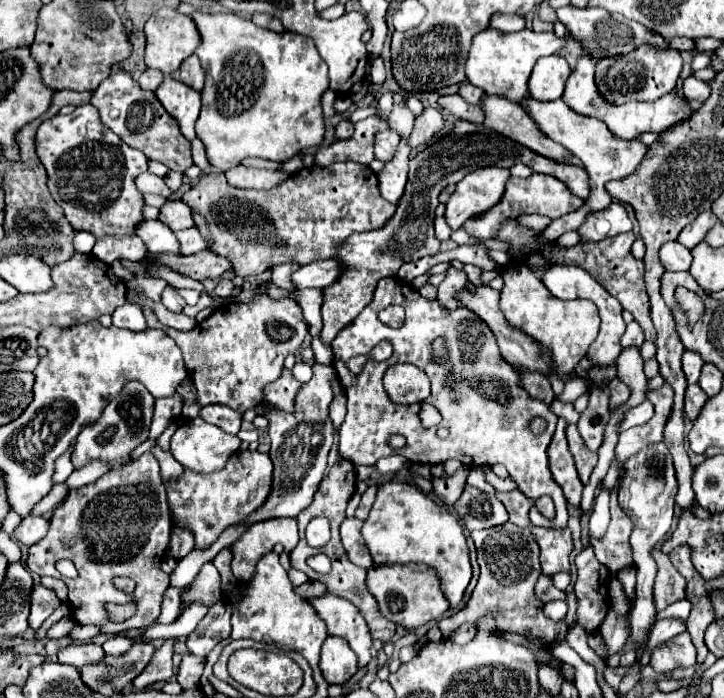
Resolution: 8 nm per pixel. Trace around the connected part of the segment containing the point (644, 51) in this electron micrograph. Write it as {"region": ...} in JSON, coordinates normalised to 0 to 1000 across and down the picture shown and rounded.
{"region":[[[880,69],[877,74],[847,80],[841,86],[825,89],[822,117],[827,120],[827,132],[838,138],[847,149],[863,149],[872,143],[907,143],[924,135],[938,112],[941,103],[941,77],[935,72],[927,74],[899,74],[899,69]]]}

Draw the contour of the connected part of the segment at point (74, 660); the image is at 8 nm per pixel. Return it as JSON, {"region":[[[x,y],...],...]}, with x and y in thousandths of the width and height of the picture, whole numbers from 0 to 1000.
{"region":[[[98,920],[95,926],[81,931],[80,948],[84,951],[98,951],[104,957],[112,957],[115,951],[131,951],[137,946],[142,946],[145,934],[137,923],[115,923],[115,920]]]}

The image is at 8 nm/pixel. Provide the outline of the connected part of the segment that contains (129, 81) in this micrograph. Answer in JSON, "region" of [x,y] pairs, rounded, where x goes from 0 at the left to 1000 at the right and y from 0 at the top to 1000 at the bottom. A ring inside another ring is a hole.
{"region":[[[175,103],[153,106],[142,120],[128,132],[126,149],[137,158],[140,175],[153,183],[173,206],[195,215],[203,226],[225,232],[233,244],[256,246],[267,229],[264,229],[264,212],[261,201],[247,189],[247,181],[231,158],[217,143],[214,132],[198,129]]]}

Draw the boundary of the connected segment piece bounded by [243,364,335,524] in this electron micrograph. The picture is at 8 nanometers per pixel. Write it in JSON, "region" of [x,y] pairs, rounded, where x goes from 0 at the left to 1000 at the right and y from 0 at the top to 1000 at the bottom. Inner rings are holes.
{"region":[[[435,521],[432,542],[416,553],[407,567],[407,587],[369,587],[366,599],[372,602],[372,628],[374,628],[374,659],[377,659],[377,693],[374,705],[349,736],[341,739],[336,751],[352,751],[372,742],[407,742],[416,731],[421,731],[432,708],[441,699],[446,676],[452,670],[452,650],[460,639],[460,605],[454,599],[454,579],[460,573],[457,542],[463,530],[460,524]]]}

